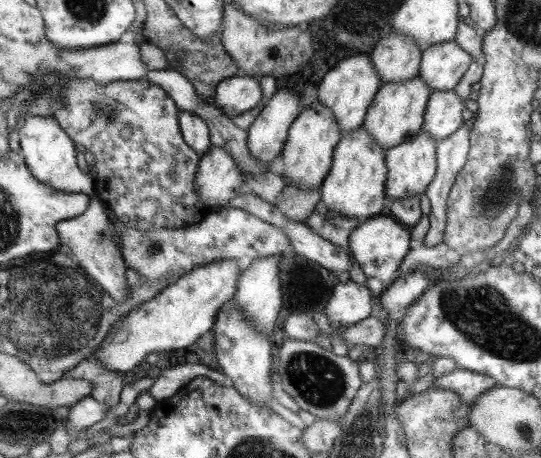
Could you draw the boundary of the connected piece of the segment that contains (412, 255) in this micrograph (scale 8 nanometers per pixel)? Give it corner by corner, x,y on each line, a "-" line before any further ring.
443,242
431,247
421,246
418,249
409,249
399,263
396,276
403,277
417,270
418,267
447,269
458,264
459,257
461,257
459,253
447,247

